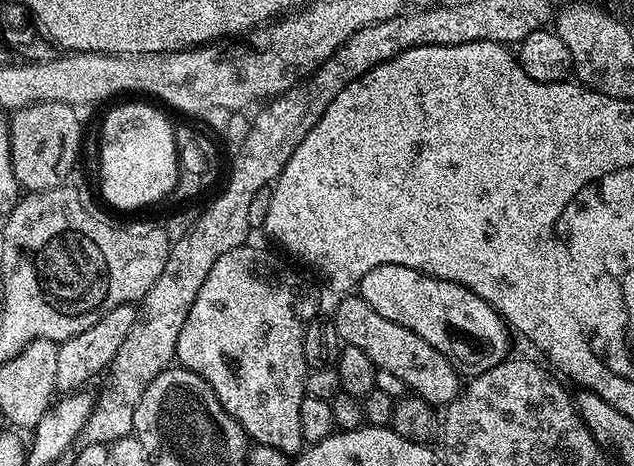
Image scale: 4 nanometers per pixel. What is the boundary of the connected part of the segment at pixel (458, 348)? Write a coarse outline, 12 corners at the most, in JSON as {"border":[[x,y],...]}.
{"border":[[382,264],[357,292],[460,369],[508,359],[513,332],[485,298]]}

